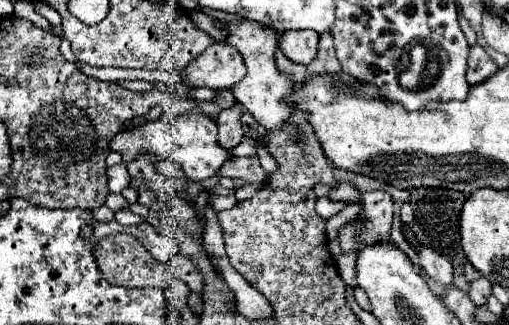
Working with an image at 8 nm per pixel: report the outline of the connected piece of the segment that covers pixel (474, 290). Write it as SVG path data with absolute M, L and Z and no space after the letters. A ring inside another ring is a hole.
M479 277L477 281L469 283L469 297L477 307L483 305L489 295L491 295L491 283L487 277Z

